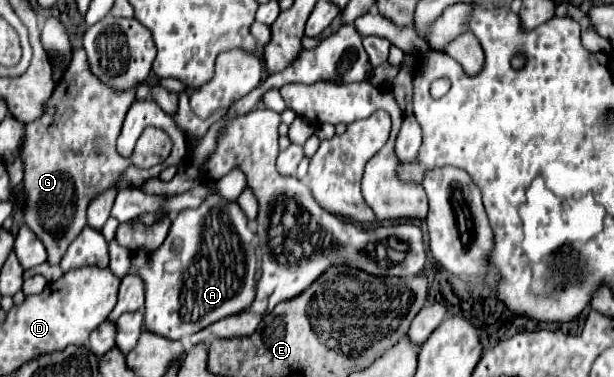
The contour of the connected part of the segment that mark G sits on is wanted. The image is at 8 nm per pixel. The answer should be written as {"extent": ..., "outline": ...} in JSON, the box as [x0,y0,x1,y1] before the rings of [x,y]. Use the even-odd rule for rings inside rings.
{"extent":[23,48,135,264],"outline":[[[83,48],[73,52],[73,60],[57,82],[53,96],[45,104],[45,116],[25,124],[23,160],[25,160],[25,224],[41,238],[47,248],[47,262],[59,264],[69,244],[85,228],[85,212],[95,196],[107,188],[119,188],[129,166],[119,156],[115,142],[119,138],[125,114],[135,102],[135,90],[113,90],[97,80]],[[63,144],[73,144],[65,154]]]}

